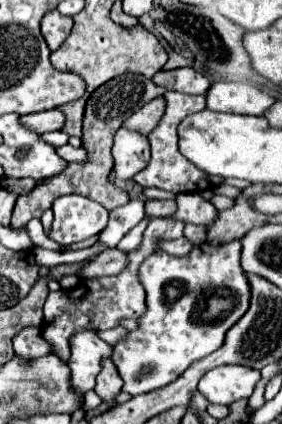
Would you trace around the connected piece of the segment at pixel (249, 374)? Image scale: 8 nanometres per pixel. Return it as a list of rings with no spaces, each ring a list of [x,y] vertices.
[[[217,366],[201,378],[199,392],[211,404],[231,404],[239,398],[249,398],[259,378],[259,370],[247,366]]]

